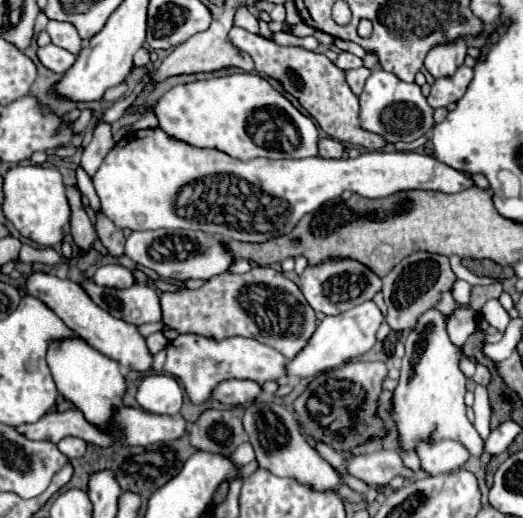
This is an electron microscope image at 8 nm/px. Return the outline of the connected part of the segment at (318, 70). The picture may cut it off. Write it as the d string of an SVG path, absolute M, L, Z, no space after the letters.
M239 27L231 29L229 39L237 49L247 51L253 57L257 73L277 79L289 95L297 97L299 103L309 111L309 115L329 137L341 143L361 145L369 151L379 151L387 145L381 135L371 135L371 131L363 131L363 127L359 127L359 99L351 93L345 75L333 75L335 67L325 55L309 53L303 47L283 47Z

